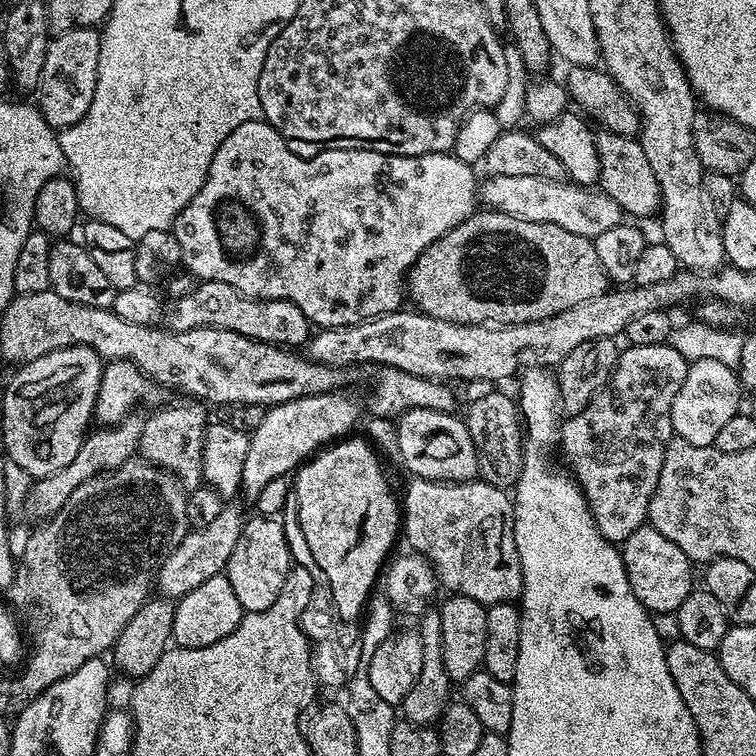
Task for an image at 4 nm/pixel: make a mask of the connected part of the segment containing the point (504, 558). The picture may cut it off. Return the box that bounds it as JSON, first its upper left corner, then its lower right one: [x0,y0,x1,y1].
[402,479,524,606]

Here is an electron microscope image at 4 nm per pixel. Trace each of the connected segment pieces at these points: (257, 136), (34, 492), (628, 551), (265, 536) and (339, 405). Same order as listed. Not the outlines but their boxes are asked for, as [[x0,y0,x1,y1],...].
[[171,120,478,328],[28,414,144,521],[622,526,694,614],[226,515,292,612],[240,390,360,502]]

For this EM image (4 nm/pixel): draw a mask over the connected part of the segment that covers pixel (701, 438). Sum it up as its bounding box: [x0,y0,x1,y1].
[672,358,742,447]

